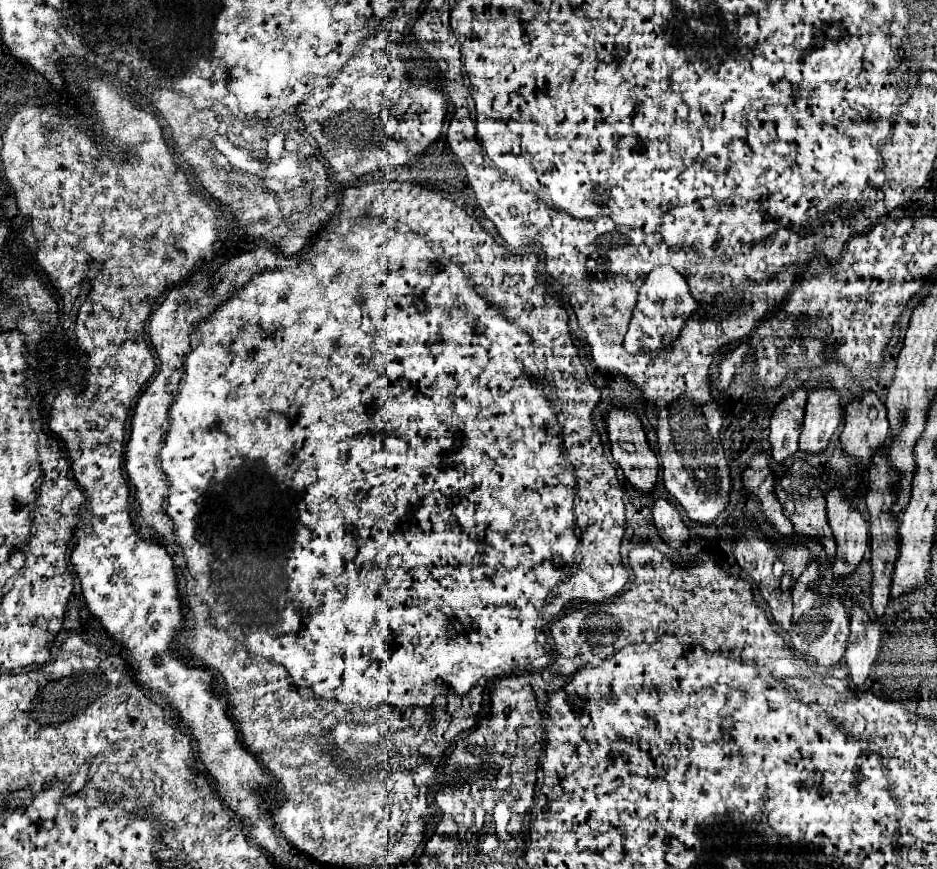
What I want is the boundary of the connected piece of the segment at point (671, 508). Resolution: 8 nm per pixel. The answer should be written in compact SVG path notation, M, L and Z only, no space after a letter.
M656 498L654 506L652 506L652 516L654 516L654 524L656 524L658 534L672 548L678 550L682 542L688 542L690 530L682 522L682 518L680 518L680 514L672 502L668 502L666 498Z

